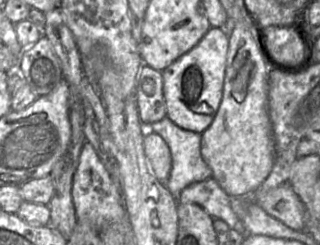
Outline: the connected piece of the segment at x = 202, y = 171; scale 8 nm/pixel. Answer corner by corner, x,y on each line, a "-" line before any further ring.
167,116
152,123
142,123
143,136
148,133
160,135
169,147
172,168
165,183
171,194
177,198
187,186
212,177
210,167
201,155
201,134
182,129

